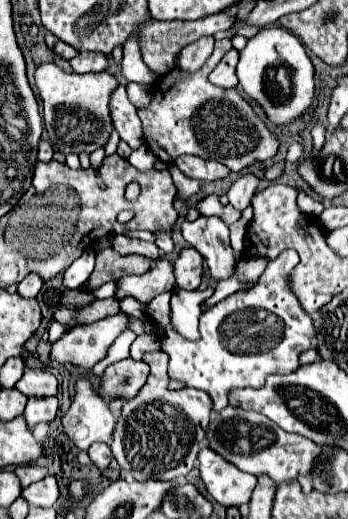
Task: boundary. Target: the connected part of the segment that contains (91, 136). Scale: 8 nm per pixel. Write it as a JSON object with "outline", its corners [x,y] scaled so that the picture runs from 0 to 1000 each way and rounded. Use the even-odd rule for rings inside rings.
{"outline":[[[121,121],[103,141],[103,168],[109,187],[121,191],[126,206],[126,241],[144,264],[144,276],[155,287],[178,295],[236,295],[236,291],[270,291],[293,279],[305,279],[322,233],[310,214],[310,187],[322,171],[339,164],[339,156],[310,141],[190,141],[161,121]],[[287,229],[287,241],[282,241]],[[287,245],[287,252],[282,252]]]}

